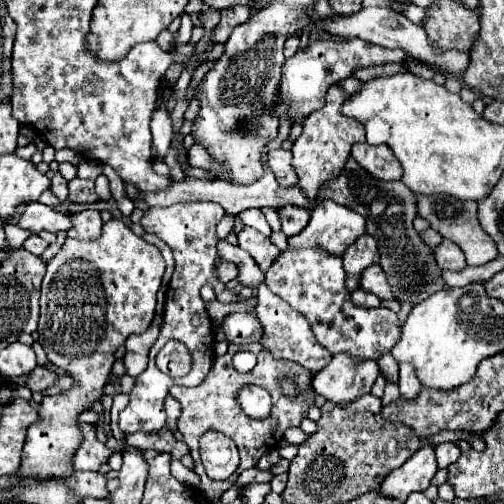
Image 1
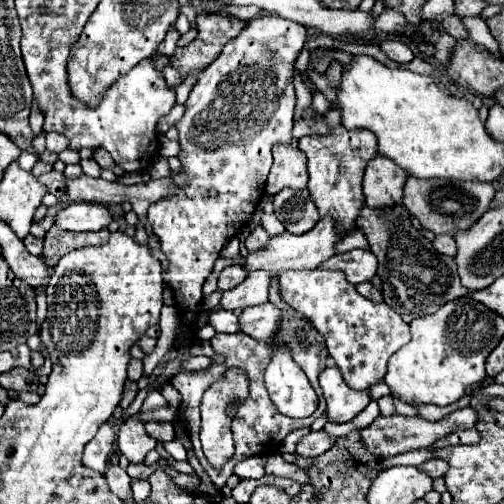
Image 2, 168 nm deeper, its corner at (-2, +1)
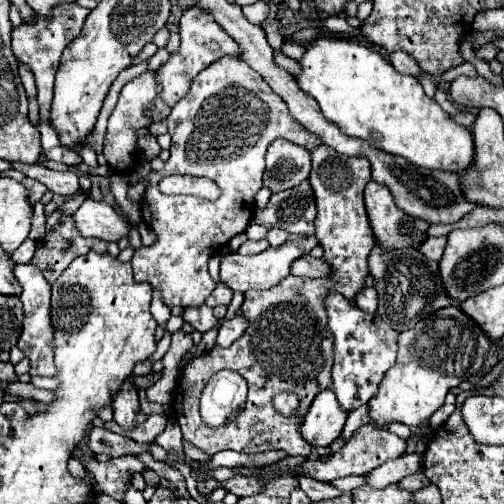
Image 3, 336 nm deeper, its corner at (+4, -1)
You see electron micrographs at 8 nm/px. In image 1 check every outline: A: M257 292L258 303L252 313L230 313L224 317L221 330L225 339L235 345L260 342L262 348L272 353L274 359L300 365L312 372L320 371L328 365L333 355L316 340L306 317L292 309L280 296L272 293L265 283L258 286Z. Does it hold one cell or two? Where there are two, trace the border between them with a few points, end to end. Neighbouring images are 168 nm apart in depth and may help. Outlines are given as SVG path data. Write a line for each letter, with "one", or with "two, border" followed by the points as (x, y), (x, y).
A: two, border (253, 311), (262, 328), (260, 341)

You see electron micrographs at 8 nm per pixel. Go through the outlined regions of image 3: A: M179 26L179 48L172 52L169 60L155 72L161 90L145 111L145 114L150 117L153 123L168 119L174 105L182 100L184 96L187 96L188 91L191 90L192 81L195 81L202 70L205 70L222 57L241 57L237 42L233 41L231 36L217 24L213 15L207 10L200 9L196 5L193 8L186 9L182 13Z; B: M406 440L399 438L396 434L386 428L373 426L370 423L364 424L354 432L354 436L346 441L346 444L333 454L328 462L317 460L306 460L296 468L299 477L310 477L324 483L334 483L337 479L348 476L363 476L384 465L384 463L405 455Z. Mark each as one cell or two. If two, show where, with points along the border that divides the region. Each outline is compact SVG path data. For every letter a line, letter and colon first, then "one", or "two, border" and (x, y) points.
A: one
B: one

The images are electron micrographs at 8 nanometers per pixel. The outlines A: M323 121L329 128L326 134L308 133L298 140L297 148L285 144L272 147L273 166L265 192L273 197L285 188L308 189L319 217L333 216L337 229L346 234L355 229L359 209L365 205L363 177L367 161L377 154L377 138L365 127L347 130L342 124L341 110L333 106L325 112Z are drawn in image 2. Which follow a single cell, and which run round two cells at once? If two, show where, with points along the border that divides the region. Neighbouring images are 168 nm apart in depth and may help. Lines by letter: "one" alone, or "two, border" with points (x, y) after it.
A: two, border (297, 148), (306, 158), (307, 188)

